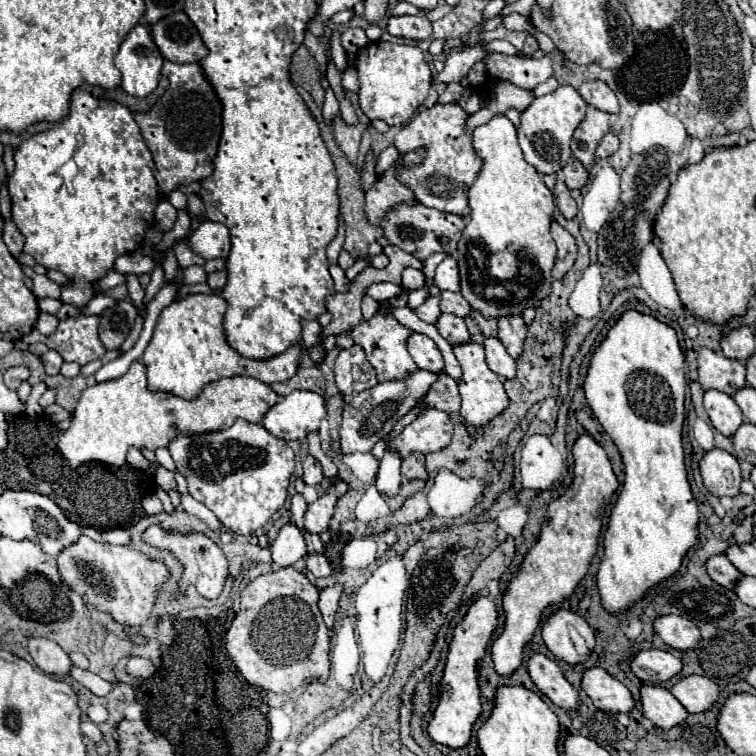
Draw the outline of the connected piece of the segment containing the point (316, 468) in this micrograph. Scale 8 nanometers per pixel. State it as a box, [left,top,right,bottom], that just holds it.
[303,455,323,485]

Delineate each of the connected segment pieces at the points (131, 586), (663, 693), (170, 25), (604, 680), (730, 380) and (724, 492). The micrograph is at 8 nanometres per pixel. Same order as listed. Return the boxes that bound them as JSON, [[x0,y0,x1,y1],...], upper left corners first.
[[59,535,169,627],[641,685,687,729],[151,11,207,63],[581,667,635,713],[699,349,747,397],[699,449,741,497]]

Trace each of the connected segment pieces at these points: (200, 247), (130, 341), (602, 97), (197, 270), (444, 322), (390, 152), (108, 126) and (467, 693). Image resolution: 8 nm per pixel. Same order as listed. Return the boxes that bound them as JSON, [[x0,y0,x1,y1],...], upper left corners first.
[[185,221,231,259],[120,314,144,354],[577,81,619,113],[183,265,205,283],[435,313,471,345],[375,145,399,175],[9,91,159,309],[427,597,497,749]]

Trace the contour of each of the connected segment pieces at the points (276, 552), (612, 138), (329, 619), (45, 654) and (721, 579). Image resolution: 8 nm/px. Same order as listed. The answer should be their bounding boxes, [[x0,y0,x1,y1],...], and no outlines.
[[271,523,307,567],[597,133,619,159],[319,585,343,629],[29,637,71,677],[707,555,741,589]]

